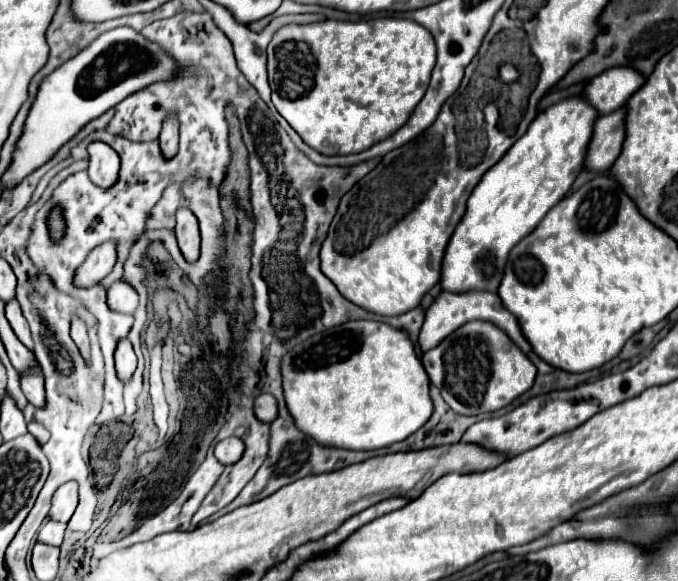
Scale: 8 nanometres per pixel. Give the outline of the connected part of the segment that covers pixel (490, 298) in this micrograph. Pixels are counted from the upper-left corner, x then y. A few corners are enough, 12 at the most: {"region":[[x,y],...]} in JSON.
{"region":[[441,292],[419,334],[423,352],[469,320],[489,320],[525,354],[531,344],[493,292]]}

